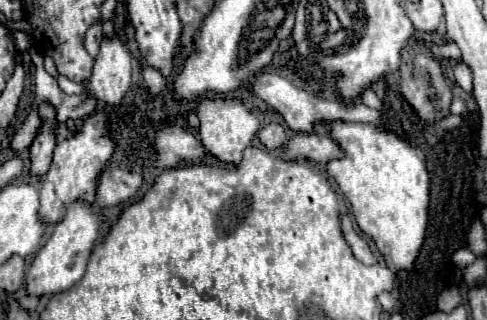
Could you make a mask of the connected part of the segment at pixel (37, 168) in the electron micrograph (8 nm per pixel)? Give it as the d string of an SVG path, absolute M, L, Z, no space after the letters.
M42 102L38 106L38 116L42 120L38 134L30 146L30 174L44 176L48 172L48 166L52 162L52 152L56 146L56 108L50 102Z

